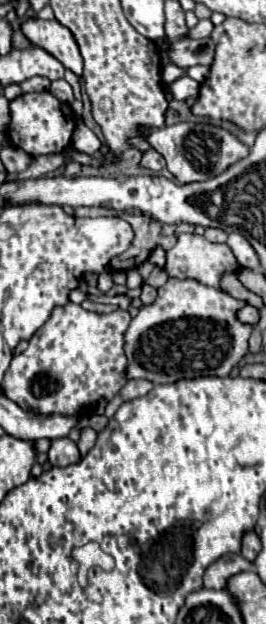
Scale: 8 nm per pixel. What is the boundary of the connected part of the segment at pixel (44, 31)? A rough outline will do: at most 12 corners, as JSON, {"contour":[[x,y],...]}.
{"contour":[[24,19],[26,39],[82,75],[82,55],[60,21]]}

